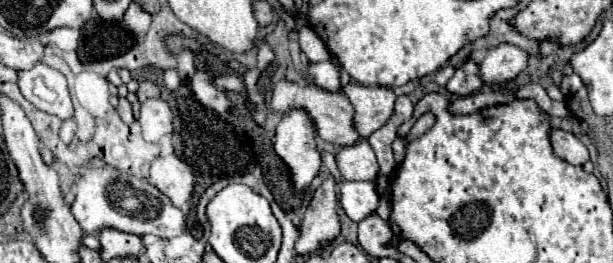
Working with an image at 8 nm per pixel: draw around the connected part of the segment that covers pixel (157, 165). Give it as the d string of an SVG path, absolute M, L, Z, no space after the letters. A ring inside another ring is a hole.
M175 154L167 158L155 158L151 164L151 184L155 184L169 200L181 208L193 194L195 176L193 170Z

